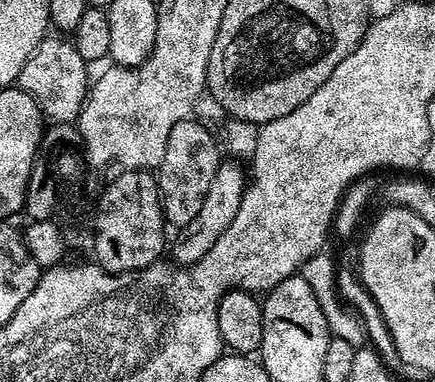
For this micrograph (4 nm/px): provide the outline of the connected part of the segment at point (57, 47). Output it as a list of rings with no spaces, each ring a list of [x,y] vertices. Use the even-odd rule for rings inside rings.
[[[47,35],[31,51],[23,71],[16,79],[16,84],[31,95],[42,114],[53,123],[73,123],[81,116],[81,109],[91,88],[90,66],[79,55],[72,40]],[[50,117],[50,118],[49,118]]]

